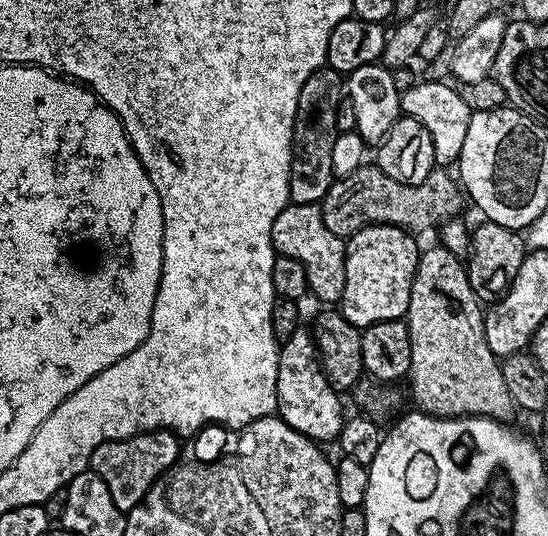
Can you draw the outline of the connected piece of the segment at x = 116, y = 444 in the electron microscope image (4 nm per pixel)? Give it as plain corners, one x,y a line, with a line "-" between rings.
157,429
154,433
137,433
134,437
126,437
120,441
106,441
93,451
89,469
90,472
99,476
101,483
105,483
105,487
109,487
109,496
113,498
113,503
117,503
117,507
125,515
133,507
142,504
144,495
149,491
149,487
153,487
155,480
170,465
174,465
176,461
180,460
179,441
180,438
170,429

